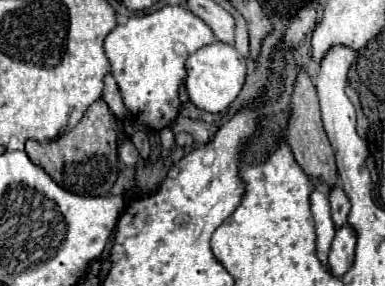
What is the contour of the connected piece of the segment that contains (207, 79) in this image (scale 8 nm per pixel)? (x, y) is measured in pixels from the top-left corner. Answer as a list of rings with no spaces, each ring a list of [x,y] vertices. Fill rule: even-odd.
[[[212,41],[210,45],[198,49],[186,59],[186,91],[190,101],[208,113],[222,113],[228,109],[228,105],[238,97],[242,85],[246,79],[246,61],[244,57],[226,43]]]

